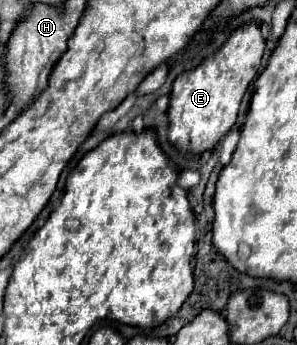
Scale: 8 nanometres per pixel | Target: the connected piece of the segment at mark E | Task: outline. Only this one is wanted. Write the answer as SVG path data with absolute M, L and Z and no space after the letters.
M247 22L239 28L235 28L225 44L213 52L211 56L205 56L193 72L181 72L175 82L173 82L173 90L171 90L171 102L169 102L169 140L181 148L187 150L191 154L201 154L205 150L213 150L215 144L231 130L231 126L237 120L237 110L241 104L241 98L247 90L247 86L251 84L251 80L255 78L255 74L261 68L261 58L265 52L265 40L261 36L261 28L257 22Z

